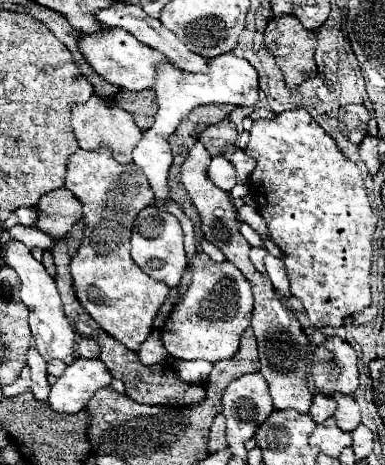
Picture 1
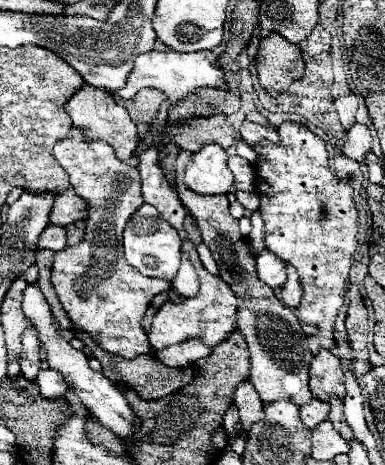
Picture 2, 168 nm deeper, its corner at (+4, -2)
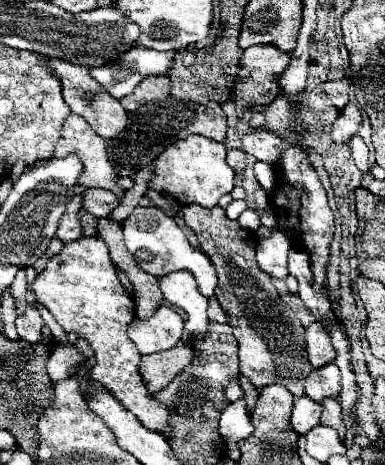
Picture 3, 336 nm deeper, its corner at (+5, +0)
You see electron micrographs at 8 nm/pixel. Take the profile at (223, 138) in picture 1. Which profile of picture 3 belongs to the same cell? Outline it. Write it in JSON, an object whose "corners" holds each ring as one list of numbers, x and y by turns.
{"corners":[[163,98,157,102,149,102,139,106,133,112,127,112,127,128,113,140,107,140,107,154,119,176,133,178,139,170,143,170,169,142,185,138,189,134,201,134,215,142,225,142,227,138,227,120,217,102,195,104,183,102,175,98]]}

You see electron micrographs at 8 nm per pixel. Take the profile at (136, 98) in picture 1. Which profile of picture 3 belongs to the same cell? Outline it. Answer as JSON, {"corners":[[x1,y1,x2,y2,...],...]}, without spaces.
{"corners":[[161,74,161,76,149,76,145,78,135,90,133,94,125,96,121,100,121,104,125,106,125,110,135,110,139,104,145,102,153,102,157,98,167,98,171,92,171,78,169,74]]}

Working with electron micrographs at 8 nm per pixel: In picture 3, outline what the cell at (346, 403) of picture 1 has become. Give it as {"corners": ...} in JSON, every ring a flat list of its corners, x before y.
{"corners":[[325,398,325,402,321,402,323,412,321,412,321,424,323,426,331,426,339,432,339,438,345,436,345,424,341,422,341,404,335,398]]}

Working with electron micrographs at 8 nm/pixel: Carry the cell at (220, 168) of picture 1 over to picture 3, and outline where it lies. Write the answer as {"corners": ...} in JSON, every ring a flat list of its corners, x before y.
{"corners":[[185,136,167,146,153,164,153,178,147,186,155,192,169,194,179,204,199,204,205,208,217,206,219,198,235,188,235,172,225,160,227,150,221,142,203,136]]}

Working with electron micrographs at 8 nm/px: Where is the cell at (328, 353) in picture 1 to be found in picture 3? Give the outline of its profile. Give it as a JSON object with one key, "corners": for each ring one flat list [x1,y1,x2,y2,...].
{"corners":[[335,364,323,366,323,370,313,370,305,378,305,396,313,402,321,402,323,398,337,398,341,390,339,370]]}

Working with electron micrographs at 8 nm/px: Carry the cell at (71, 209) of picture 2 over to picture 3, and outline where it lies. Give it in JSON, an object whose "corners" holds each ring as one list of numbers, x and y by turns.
{"corners":[[89,188,85,190,85,200,83,200,83,208,89,210,93,216,97,218,107,218,117,206,119,206,119,198,103,188]]}

